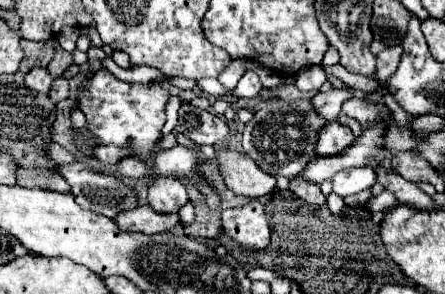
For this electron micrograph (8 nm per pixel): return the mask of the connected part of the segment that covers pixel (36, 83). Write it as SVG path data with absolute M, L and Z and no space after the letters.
M32 68L26 76L24 76L24 84L34 90L34 92L48 92L52 86L54 78L44 70L44 68Z

